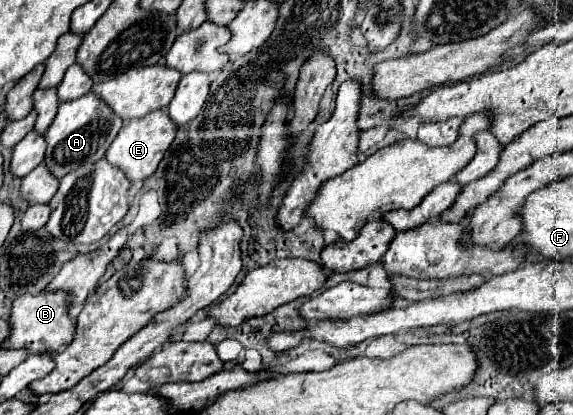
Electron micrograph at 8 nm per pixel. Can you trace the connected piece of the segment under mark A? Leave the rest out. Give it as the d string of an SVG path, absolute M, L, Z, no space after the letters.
M88 92L78 100L60 104L56 118L52 120L50 128L44 132L46 168L52 172L54 178L60 180L66 174L74 172L76 168L80 168L82 164L98 162L104 156L106 148L112 144L114 136L120 132L120 128L122 128L122 120L118 120L118 116L114 116L114 112L106 108L106 104L98 102L98 96L94 96L92 92Z

